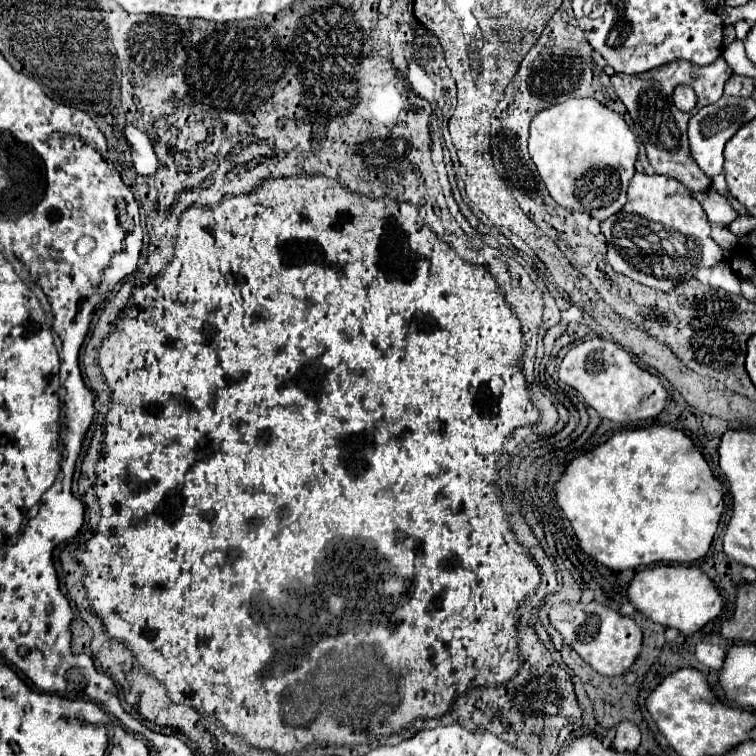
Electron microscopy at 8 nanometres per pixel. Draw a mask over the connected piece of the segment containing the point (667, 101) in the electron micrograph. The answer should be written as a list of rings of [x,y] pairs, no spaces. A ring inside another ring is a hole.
[[[720,56],[720,58],[716,58],[712,64],[708,64],[708,66],[698,66],[698,64],[692,64],[692,62],[688,62],[688,60],[674,60],[672,64],[664,64],[664,66],[660,66],[660,68],[654,68],[654,70],[650,70],[650,72],[644,72],[644,74],[640,74],[640,76],[628,76],[628,74],[614,74],[612,76],[612,86],[614,86],[614,92],[616,92],[616,96],[624,102],[624,106],[626,106],[626,110],[628,110],[628,114],[630,114],[630,118],[634,120],[634,130],[636,130],[636,134],[640,136],[640,140],[642,140],[642,144],[644,144],[644,148],[646,148],[646,156],[648,156],[648,160],[650,160],[650,164],[654,166],[654,170],[656,170],[656,174],[666,174],[666,176],[670,176],[670,178],[676,178],[680,184],[684,184],[690,192],[704,192],[704,190],[708,190],[708,186],[710,186],[710,178],[698,168],[698,164],[694,162],[694,160],[690,160],[690,150],[688,150],[688,136],[686,136],[686,126],[688,126],[688,118],[694,114],[694,112],[698,112],[700,108],[704,108],[704,106],[708,106],[708,104],[712,104],[712,102],[716,102],[720,96],[722,96],[722,88],[724,88],[724,82],[728,80],[732,76],[732,68],[730,66],[726,66],[726,60]],[[678,84],[688,84],[688,86],[692,86],[694,88],[694,92],[696,92],[696,96],[698,96],[698,104],[696,104],[696,108],[694,108],[694,112],[680,112],[676,106],[674,106],[674,102],[672,102],[672,92],[674,92],[674,88],[678,86]]]

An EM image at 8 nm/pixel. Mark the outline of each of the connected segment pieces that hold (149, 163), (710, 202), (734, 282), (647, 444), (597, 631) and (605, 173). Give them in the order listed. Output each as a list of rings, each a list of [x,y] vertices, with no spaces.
[[[132,124],[126,126],[124,134],[126,134],[128,146],[132,150],[132,160],[134,160],[136,172],[140,176],[152,176],[158,170],[158,158],[154,154],[150,138],[142,130],[132,126]]]
[[[710,190],[708,194],[692,194],[704,208],[710,224],[730,225],[738,216],[724,196]]]
[[[724,262],[712,267],[709,284],[713,288],[720,288],[732,294],[743,296],[740,288],[741,280],[732,272],[730,266],[726,266]]]
[[[672,426],[620,430],[604,444],[574,458],[560,482],[556,500],[580,540],[580,548],[610,570],[628,570],[656,562],[690,564],[706,556],[724,508],[722,484],[692,440]]]
[[[554,602],[548,612],[550,622],[562,634],[562,638],[600,674],[604,676],[620,676],[628,670],[642,650],[642,630],[636,626],[632,618],[618,614],[616,610],[600,604],[568,604],[568,602]]]
[[[570,98],[562,104],[554,104],[542,112],[538,112],[530,124],[528,138],[530,156],[538,168],[542,182],[546,184],[548,194],[566,210],[586,212],[592,218],[604,222],[614,216],[626,204],[626,188],[628,180],[634,176],[634,162],[638,154],[636,138],[624,118],[600,104],[594,98]]]

